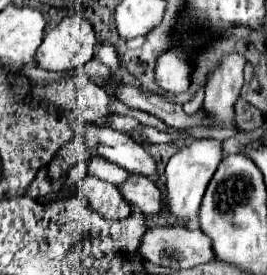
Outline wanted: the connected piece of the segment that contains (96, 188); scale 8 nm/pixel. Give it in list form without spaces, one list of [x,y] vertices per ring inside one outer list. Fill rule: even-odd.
[[[85,177],[81,193],[89,201],[91,209],[103,217],[127,217],[133,211],[115,185],[97,177]]]

